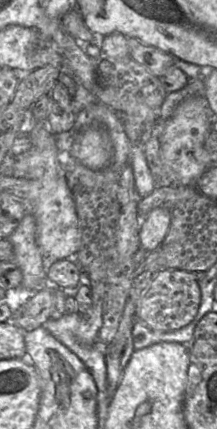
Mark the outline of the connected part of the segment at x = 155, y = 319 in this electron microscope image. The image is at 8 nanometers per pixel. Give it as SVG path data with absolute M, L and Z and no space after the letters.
M164 269L152 281L137 307L137 320L159 332L179 330L192 322L201 302L201 290L195 272Z

